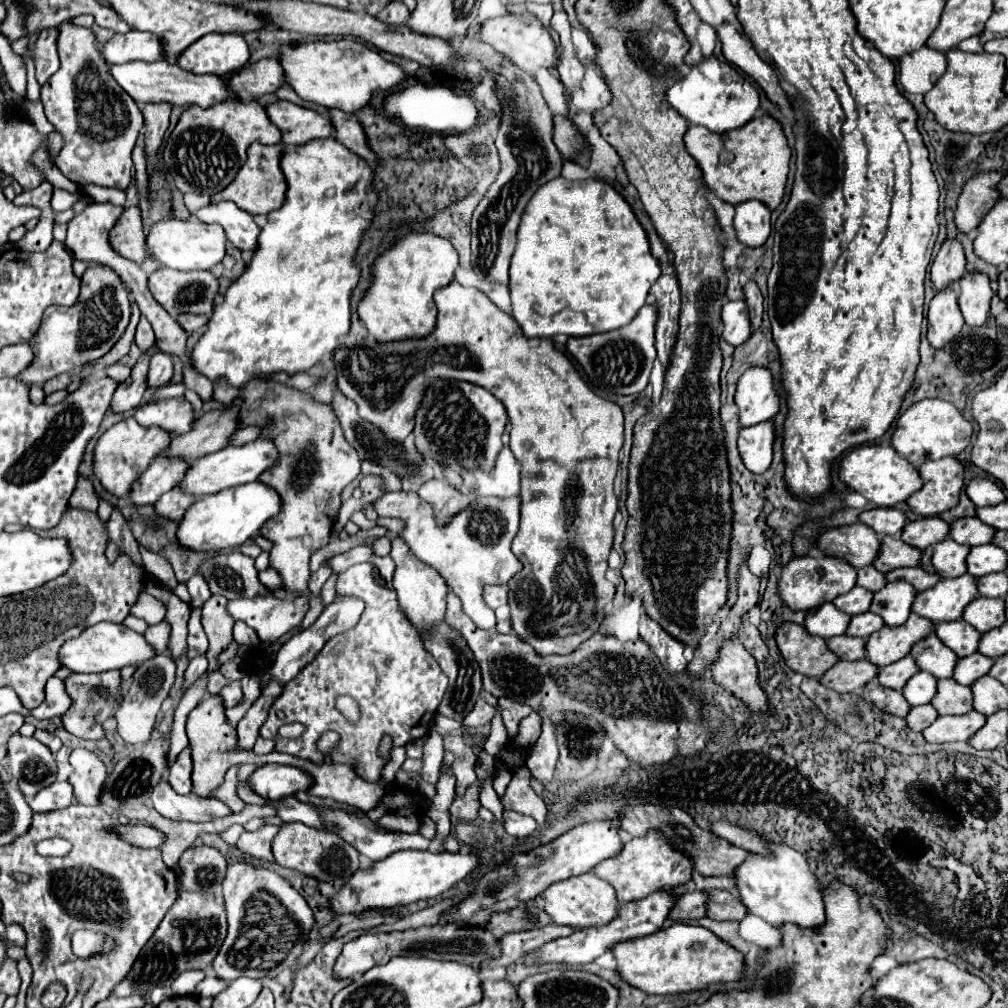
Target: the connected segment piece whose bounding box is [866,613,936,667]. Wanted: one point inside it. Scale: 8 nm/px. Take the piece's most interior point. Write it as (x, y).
(889, 644)

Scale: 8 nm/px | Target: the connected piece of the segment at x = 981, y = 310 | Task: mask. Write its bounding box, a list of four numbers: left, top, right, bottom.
[958,273,992,327]

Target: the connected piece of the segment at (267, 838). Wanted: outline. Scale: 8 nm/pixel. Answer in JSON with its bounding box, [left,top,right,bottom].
[236,825,278,861]

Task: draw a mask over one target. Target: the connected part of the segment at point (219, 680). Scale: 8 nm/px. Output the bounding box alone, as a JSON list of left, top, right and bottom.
[208,671,228,695]

